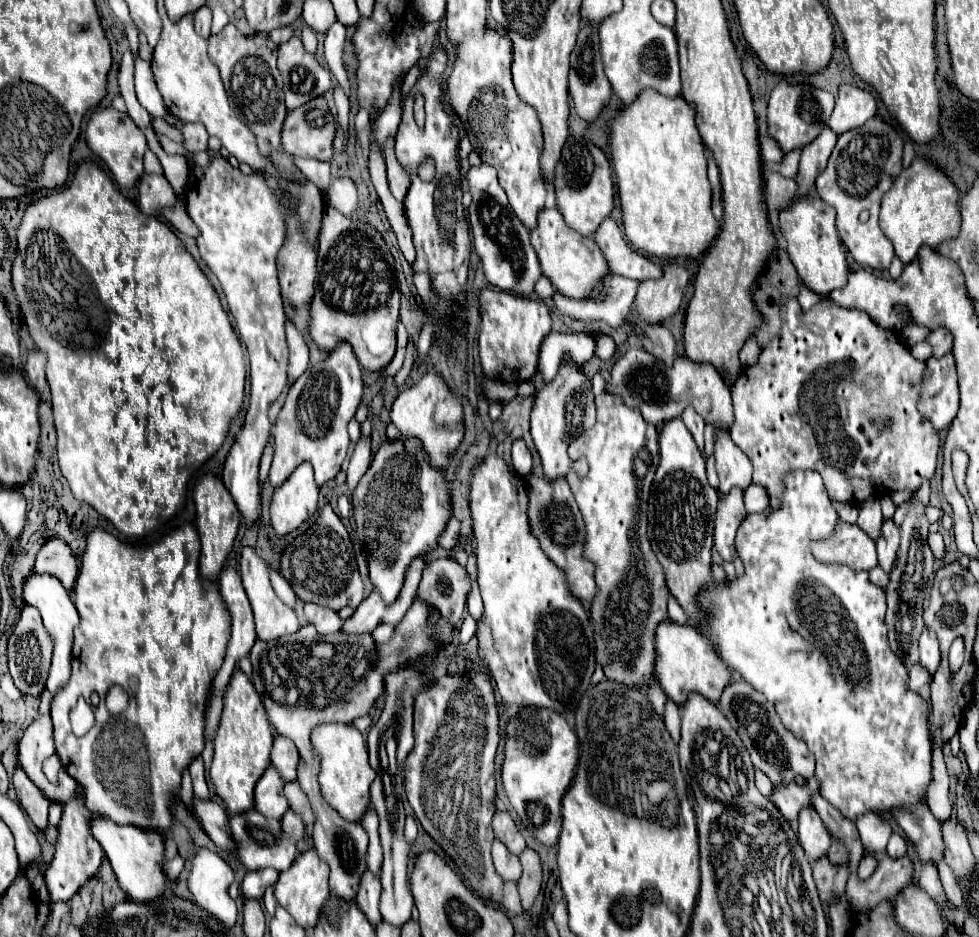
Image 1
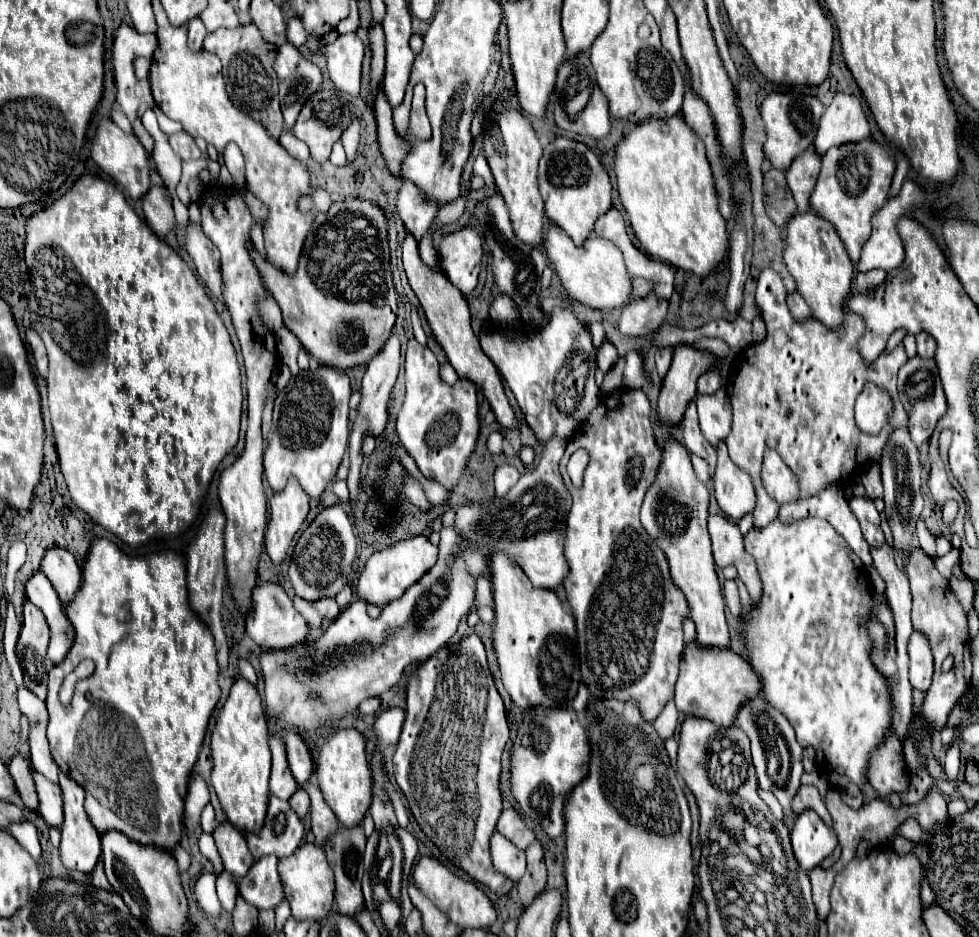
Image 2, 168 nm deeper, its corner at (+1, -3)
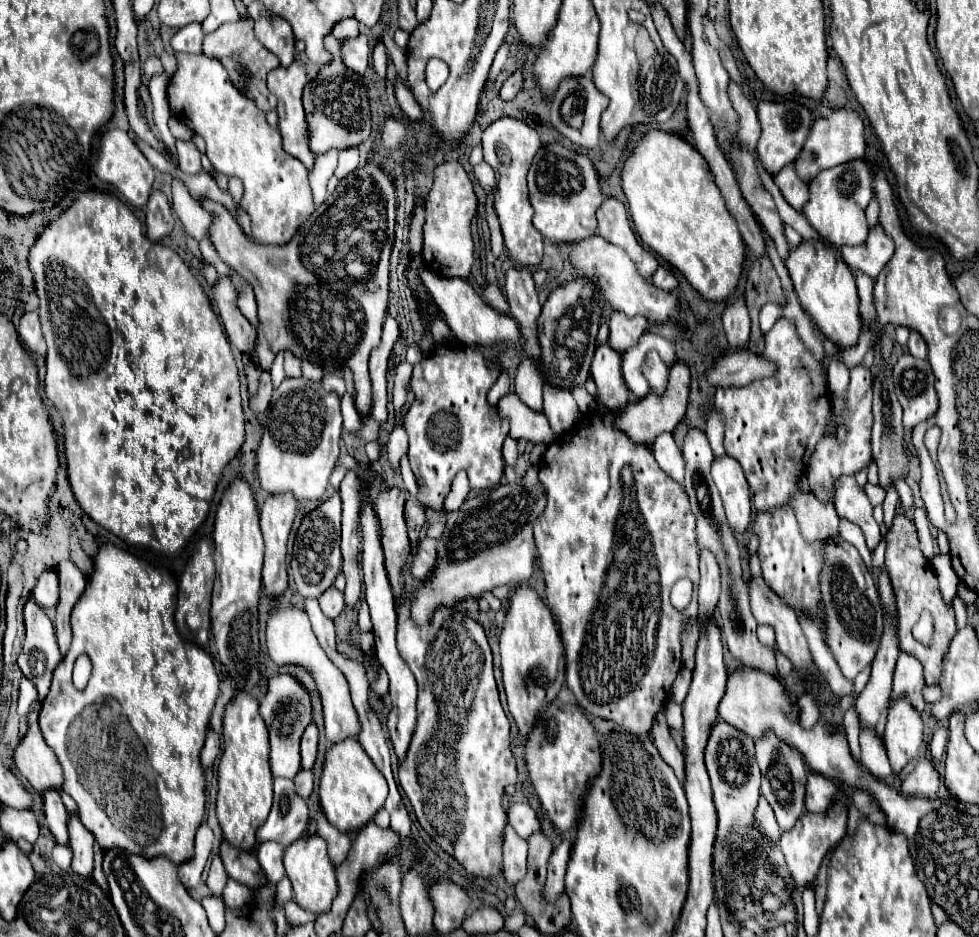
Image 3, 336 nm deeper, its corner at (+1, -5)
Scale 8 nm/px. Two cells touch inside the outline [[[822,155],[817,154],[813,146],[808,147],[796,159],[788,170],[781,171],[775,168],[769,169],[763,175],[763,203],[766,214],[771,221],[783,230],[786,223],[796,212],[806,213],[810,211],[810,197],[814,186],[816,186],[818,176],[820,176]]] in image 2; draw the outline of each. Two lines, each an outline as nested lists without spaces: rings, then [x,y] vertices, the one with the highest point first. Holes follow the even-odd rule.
[[[813,146],[808,147],[785,172],[787,183],[797,205],[797,212],[810,211],[810,197],[818,176],[820,176],[822,155],[817,154]]]
[[[772,167],[763,175],[763,203],[768,218],[783,230],[792,215],[797,212],[785,171]]]

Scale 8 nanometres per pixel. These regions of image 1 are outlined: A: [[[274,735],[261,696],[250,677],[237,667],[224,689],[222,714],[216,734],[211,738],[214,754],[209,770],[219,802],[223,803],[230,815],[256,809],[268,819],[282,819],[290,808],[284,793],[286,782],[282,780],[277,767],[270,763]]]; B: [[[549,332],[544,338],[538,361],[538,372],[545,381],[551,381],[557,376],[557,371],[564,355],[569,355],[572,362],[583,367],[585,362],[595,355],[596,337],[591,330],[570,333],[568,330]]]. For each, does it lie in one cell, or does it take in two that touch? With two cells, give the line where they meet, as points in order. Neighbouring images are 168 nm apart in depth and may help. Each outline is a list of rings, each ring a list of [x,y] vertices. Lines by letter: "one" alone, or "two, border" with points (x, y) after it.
A: two, border (270, 763), (254, 786), (254, 808)
B: one

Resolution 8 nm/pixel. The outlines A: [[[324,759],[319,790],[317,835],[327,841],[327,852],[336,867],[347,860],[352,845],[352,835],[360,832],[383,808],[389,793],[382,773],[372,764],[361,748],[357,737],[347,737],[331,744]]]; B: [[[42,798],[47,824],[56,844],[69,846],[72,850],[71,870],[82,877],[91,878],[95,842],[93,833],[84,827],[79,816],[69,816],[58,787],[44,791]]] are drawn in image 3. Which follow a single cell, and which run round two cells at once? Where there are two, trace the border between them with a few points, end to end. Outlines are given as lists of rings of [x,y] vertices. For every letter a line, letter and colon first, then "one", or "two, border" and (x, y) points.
A: two, border (319, 809), (332, 824), (349, 834)
B: two, border (69, 816), (67, 822), (67, 845)

